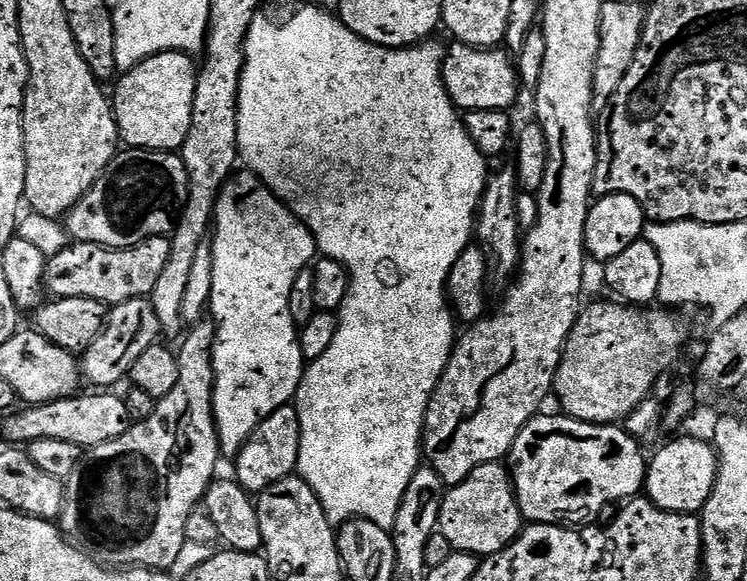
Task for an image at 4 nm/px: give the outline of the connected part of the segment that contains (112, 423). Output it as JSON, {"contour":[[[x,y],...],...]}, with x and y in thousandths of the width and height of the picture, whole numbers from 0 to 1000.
{"contour":[[[139,671],[124,676],[124,682],[103,678],[60,695],[32,699],[7,714],[5,750],[11,756],[7,759],[16,768],[36,768],[51,754],[74,754],[76,761],[99,761],[99,768],[110,775],[122,775],[142,761],[153,761],[153,754],[163,754],[174,733],[166,682],[145,682],[150,678]]]}

